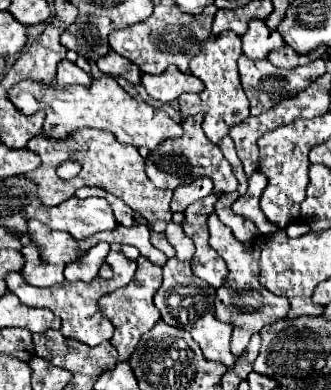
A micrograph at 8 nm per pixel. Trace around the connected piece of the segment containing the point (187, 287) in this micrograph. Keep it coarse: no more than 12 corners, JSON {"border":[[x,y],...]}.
{"border":[[172,244],[154,304],[204,358],[228,370],[232,324],[214,318],[214,288],[190,270],[192,244]]}

